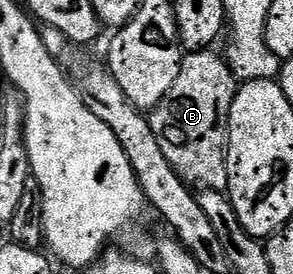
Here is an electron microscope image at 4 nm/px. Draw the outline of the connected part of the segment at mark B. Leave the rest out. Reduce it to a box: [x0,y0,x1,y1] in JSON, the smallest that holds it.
[150,49,238,192]

